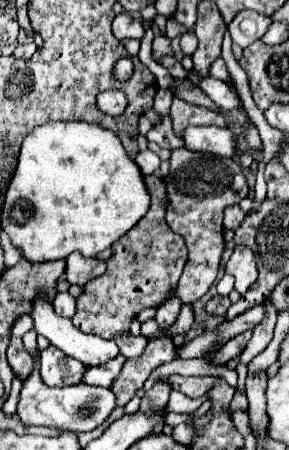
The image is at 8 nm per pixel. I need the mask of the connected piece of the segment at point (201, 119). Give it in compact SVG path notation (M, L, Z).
M177 95L173 97L173 105L171 105L171 119L173 119L173 131L175 135L183 135L183 131L187 127L193 127L193 125L217 125L217 127L227 127L227 121L205 109L205 107L199 107L199 105L191 105L183 99L179 99Z

